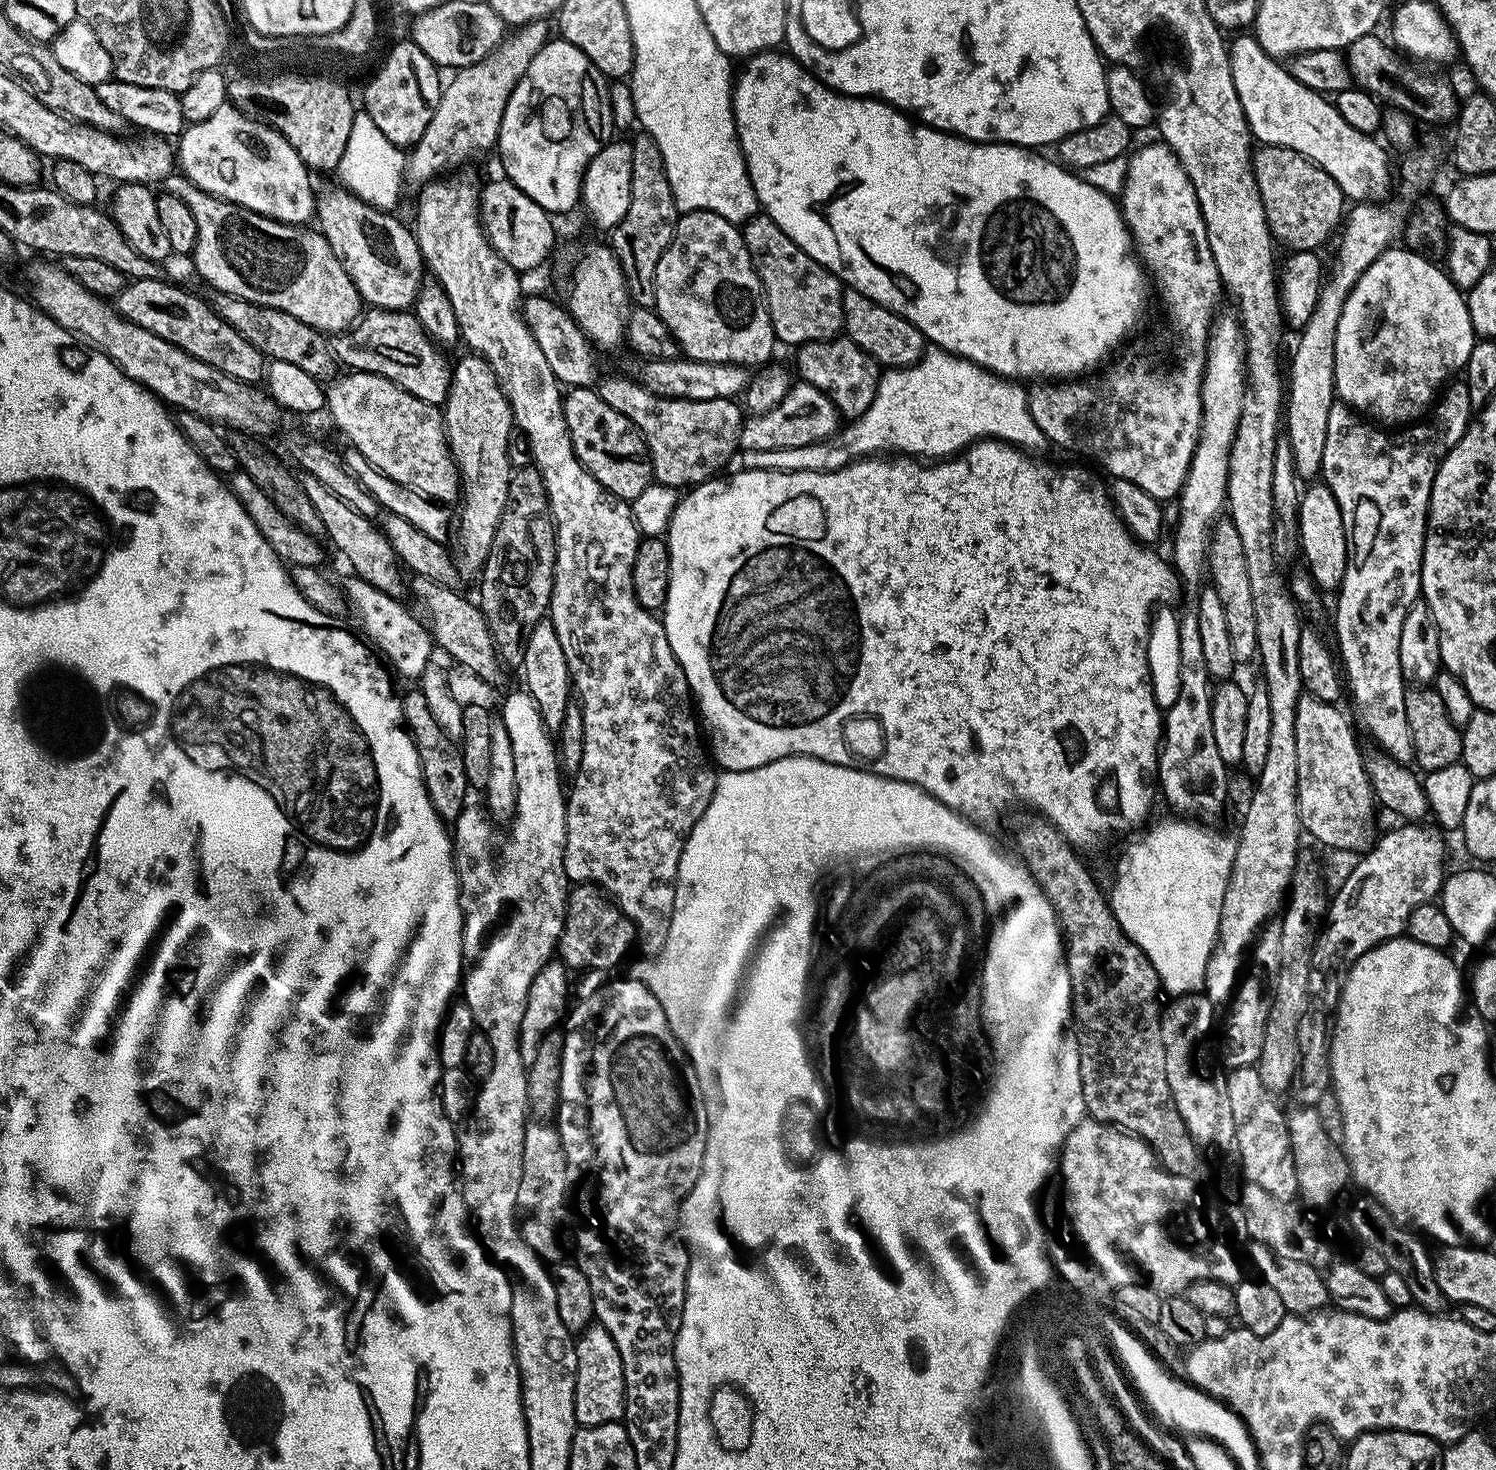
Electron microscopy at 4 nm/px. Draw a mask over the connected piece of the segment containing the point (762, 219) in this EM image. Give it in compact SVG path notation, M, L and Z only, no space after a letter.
M766 214L751 216L742 231L746 250L764 287L764 301L768 304L777 341L781 345L799 346L837 339L844 332L842 298L845 285L840 279L814 262L814 258L803 252Z

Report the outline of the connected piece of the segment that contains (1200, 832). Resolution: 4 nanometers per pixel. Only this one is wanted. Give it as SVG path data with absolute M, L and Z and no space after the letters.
M1172 819L1176 820L1149 823L1121 850L1110 903L1114 918L1150 958L1161 980L1171 981L1172 971L1184 967L1200 982L1220 935L1222 898L1232 873L1236 845L1195 819Z

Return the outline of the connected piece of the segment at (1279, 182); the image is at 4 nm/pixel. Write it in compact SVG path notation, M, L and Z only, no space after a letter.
M1265 144L1252 153L1252 171L1256 173L1258 194L1266 210L1266 222L1277 245L1285 244L1296 254L1312 254L1337 235L1346 216L1343 190L1314 162L1289 148Z

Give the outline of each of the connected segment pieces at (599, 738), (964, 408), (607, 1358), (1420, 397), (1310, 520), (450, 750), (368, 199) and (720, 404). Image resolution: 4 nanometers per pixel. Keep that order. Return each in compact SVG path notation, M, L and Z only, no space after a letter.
M444 178L439 182L425 184L419 191L421 192L420 201L416 204L416 224L414 223L416 241L424 259L425 269L439 282L442 290L446 290L446 298L450 298L450 306L454 306L454 318L458 318L461 341L465 345L468 343L472 347L469 349L492 367L500 383L500 389L504 392L506 399L508 399L508 405L512 408L512 419L515 427L519 431L521 428L524 431L525 438L528 439L528 448L532 451L531 463L540 471L544 479L544 490L548 495L548 512L552 515L552 526L556 529L556 573L552 575L550 623L558 634L558 642L562 642L562 654L566 654L568 679L571 687L574 689L575 699L576 696L580 699L578 707L584 723L584 749L580 759L580 768L571 777L572 789L569 787L566 792L566 807L564 809L564 817L566 818L564 869L569 881L576 884L590 884L606 893L608 899L619 908L622 915L627 920L631 920L634 927L636 927L636 944L638 948L641 948L648 955L648 958L652 958L655 957L657 952L662 950L662 946L666 942L666 934L670 934L670 918L674 914L674 898L676 897L676 871L678 870L680 855L684 849L684 841L687 840L689 830L696 825L698 818L706 810L706 806L714 794L717 773L715 771L712 772L713 765L706 755L706 748L702 743L701 733L698 731L698 720L694 715L693 705L689 703L688 683L684 677L682 666L676 661L674 654L670 650L664 625L657 617L656 620L652 617L655 615L649 609L641 608L640 603L636 601L636 595L632 586L632 567L634 566L634 554L638 550L642 537L639 528L636 526L636 520L632 517L631 503L626 500L619 500L617 496L606 491L580 464L566 426L562 385L557 380L554 370L550 370L550 365L546 362L545 356L542 355L542 349L539 348L538 342L534 342L534 336L530 334L530 330L526 326L522 315L521 273L514 271L492 249L492 243L488 241L488 235L484 232L484 226L480 222L481 185L479 183L476 185L472 180L452 179L456 178Z
M935 346L929 347L924 355L920 357L920 361L912 364L908 368L890 368L881 375L878 386L876 387L876 397L874 402L870 402L870 406L861 414L861 416L851 422L845 423L830 438L826 438L822 442L812 442L810 446L794 446L794 450L758 450L757 452L741 451L740 464L741 469L747 470L766 470L767 472L837 472L842 470L847 464L852 464L855 460L875 457L877 454L903 454L908 458L951 458L964 451L969 444L974 444L978 440L1003 440L1006 444L1013 444L1029 454L1040 454L1043 448L1049 447L1047 438L1042 434L1042 430L1038 430L1038 422L1034 422L1034 418L1030 414L1030 406L1028 405L1029 389L1023 383L1009 380L1003 376L995 376L990 370L986 370L981 364L975 364L969 360L964 360L960 356L956 356L952 352L948 352L945 348Z
M593 1322L583 1329L580 1341L576 1344L576 1373L571 1373L572 1406L576 1415L576 1424L589 1428L599 1424L615 1424L624 1415L624 1367L620 1355L610 1338L610 1334L598 1322Z
M1407 246L1387 248L1368 267L1366 274L1362 274L1362 278L1358 278L1354 290L1346 298L1346 306L1342 310L1342 318L1338 318L1338 338L1334 342L1334 378L1336 379L1337 397L1357 413L1363 414L1365 417L1371 418L1384 426L1392 426L1388 424L1408 426L1413 422L1419 421L1423 417L1420 415L1424 411L1426 411L1425 413L1429 411L1430 405L1437 399L1441 389L1445 387L1446 381L1449 379L1447 376L1451 372L1459 373L1463 369L1464 364L1470 358L1470 350L1474 350L1478 339L1476 332L1470 326L1470 314L1468 313L1468 301L1465 293L1456 287L1456 283L1452 281L1452 277L1448 275L1447 271L1441 265L1439 268L1432 260L1435 259L1429 258L1427 255Z
M1312 482L1300 493L1300 544L1299 551L1304 552L1303 563L1312 581L1321 590L1339 589L1342 578L1346 574L1346 558L1348 557L1348 539L1342 522L1342 510L1338 506L1338 498L1323 482Z
M419 690L408 692L400 700L400 709L404 715L404 726L412 737L420 759L420 769L428 798L437 815L445 822L455 822L466 807L464 791L470 785L464 769L464 758L459 747L454 746L448 735L434 722L434 714L430 714L430 706L426 702L426 694Z
M363 110L357 111L351 127L350 139L346 143L345 153L340 159L338 169L339 183L352 195L368 204L371 208L392 210L400 200L400 191L406 188L406 156L401 148L374 123L374 118Z
M616 376L613 380L603 380L599 381L598 391L606 406L614 406L614 410L626 417L644 437L648 457L652 459L655 483L677 490L703 484L719 473L716 471L731 458L732 451L733 456L737 451L742 408L735 399L669 400L651 392L635 379L623 380Z

